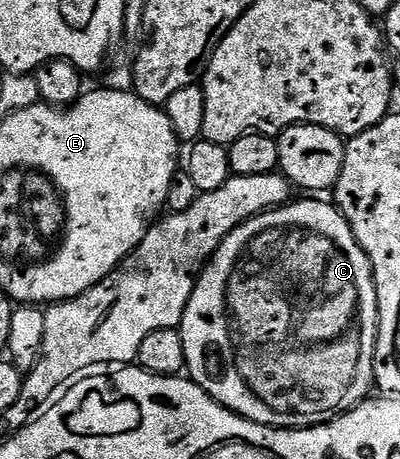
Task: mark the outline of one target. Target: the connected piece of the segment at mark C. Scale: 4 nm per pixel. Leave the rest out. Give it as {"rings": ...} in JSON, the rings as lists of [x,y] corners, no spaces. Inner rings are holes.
{"rings":[[[306,196],[303,198],[306,198],[303,202],[291,200],[284,206],[276,206],[273,210],[266,210],[264,213],[256,215],[255,218],[249,218],[244,224],[237,226],[234,231],[218,245],[216,252],[211,256],[210,261],[207,262],[205,270],[202,271],[200,281],[194,285],[194,291],[186,305],[186,311],[182,317],[182,325],[180,327],[182,339],[184,340],[186,370],[192,381],[194,381],[197,386],[202,387],[214,401],[219,402],[221,406],[228,407],[232,413],[238,414],[241,418],[247,418],[248,420],[259,422],[265,426],[277,426],[279,428],[305,428],[321,423],[331,416],[337,416],[352,409],[353,406],[357,406],[359,402],[363,401],[363,399],[371,393],[372,387],[374,386],[374,345],[376,344],[376,336],[378,335],[378,301],[376,300],[376,284],[374,283],[374,273],[370,267],[370,261],[364,252],[364,248],[360,248],[360,244],[348,224],[348,220],[338,211],[333,201],[326,200],[326,202],[317,202],[317,200],[314,199],[317,197],[314,196]]]}

